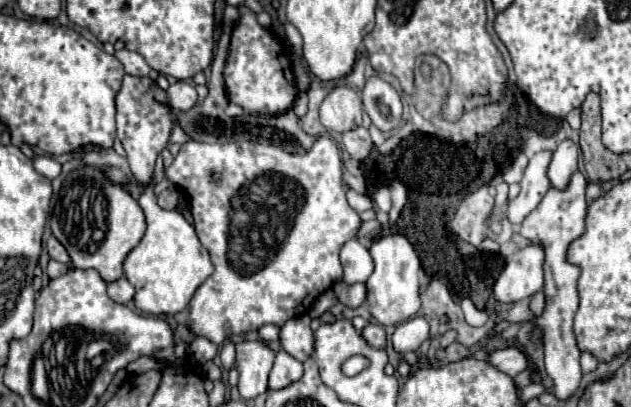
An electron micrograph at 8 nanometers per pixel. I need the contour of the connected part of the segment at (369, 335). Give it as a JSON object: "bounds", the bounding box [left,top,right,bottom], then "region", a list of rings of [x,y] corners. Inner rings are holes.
{"bounds":[363,324,385,348],"region":[[[369,324],[367,328],[363,328],[363,338],[375,346],[375,348],[385,348],[385,326],[381,324]]]}

